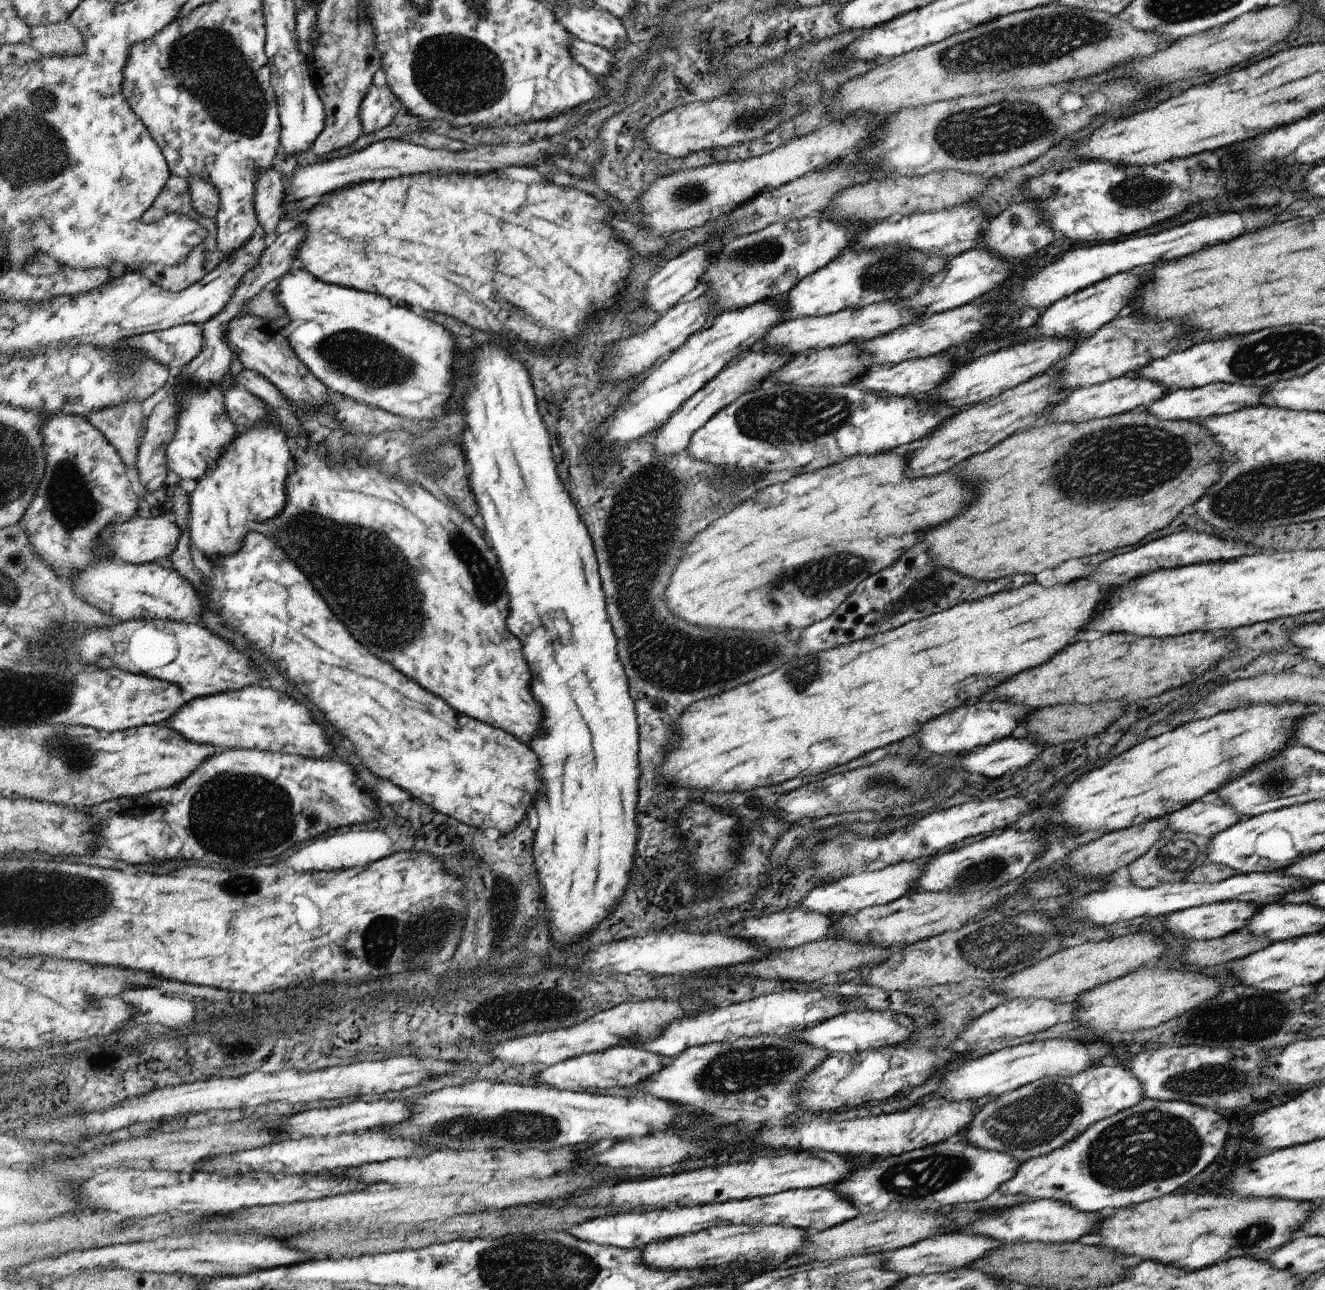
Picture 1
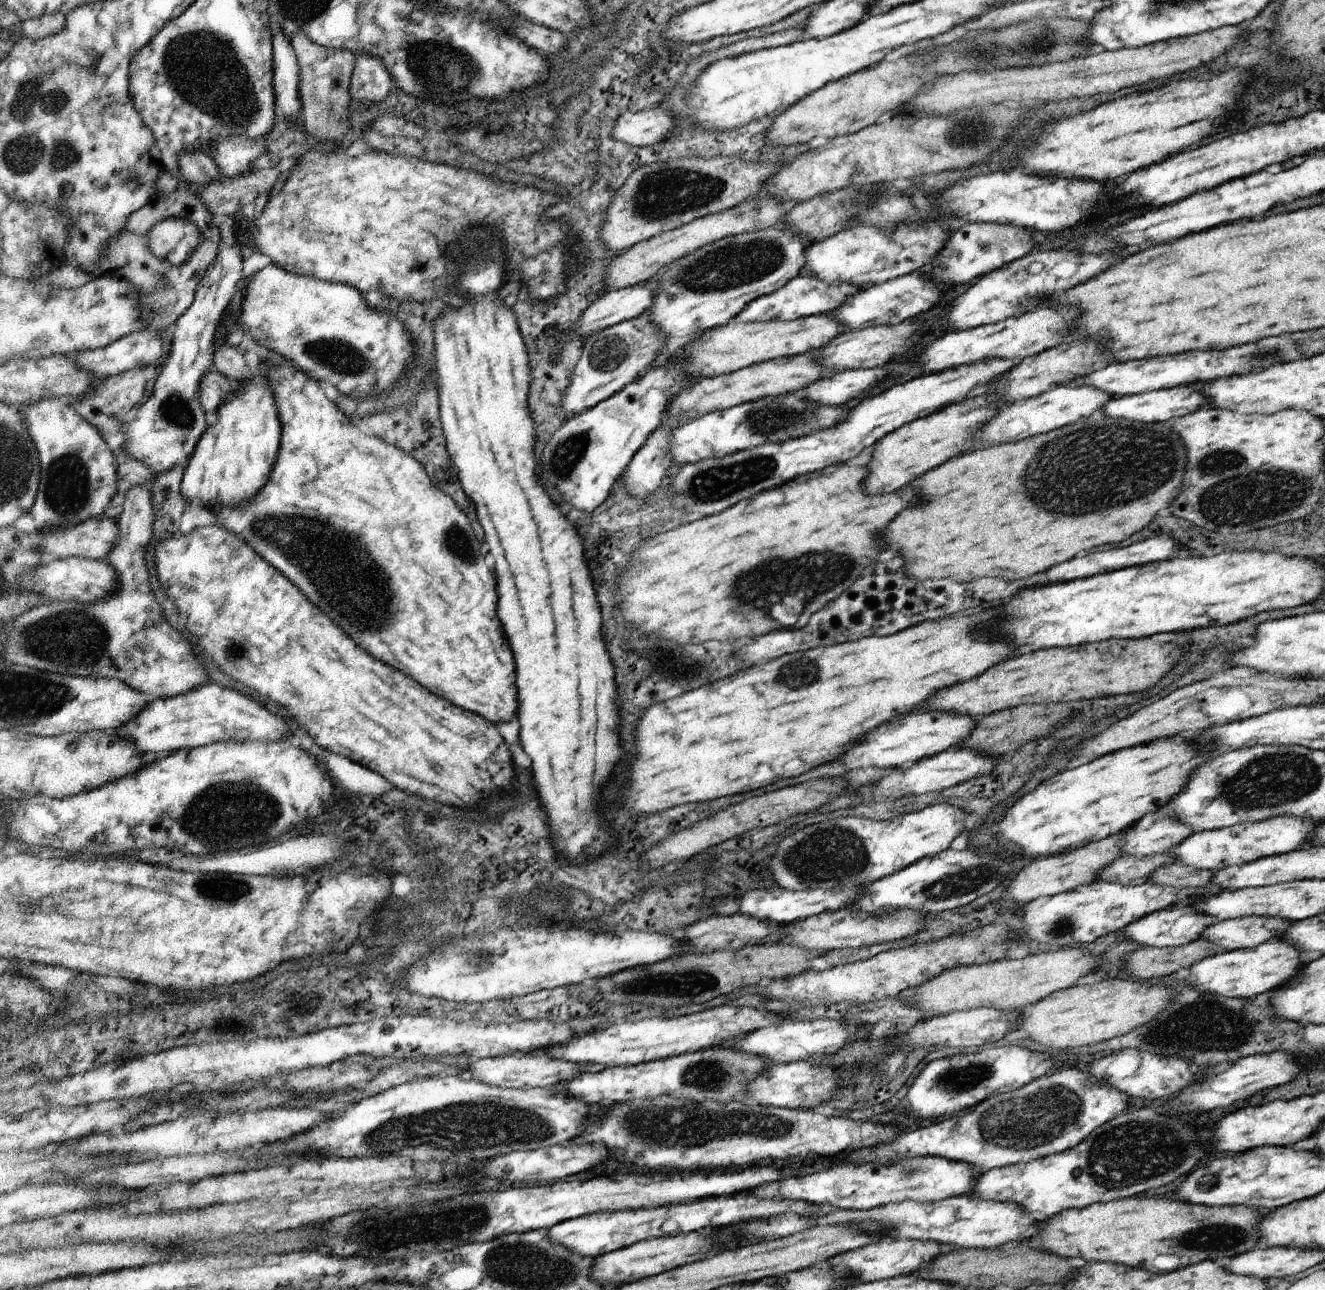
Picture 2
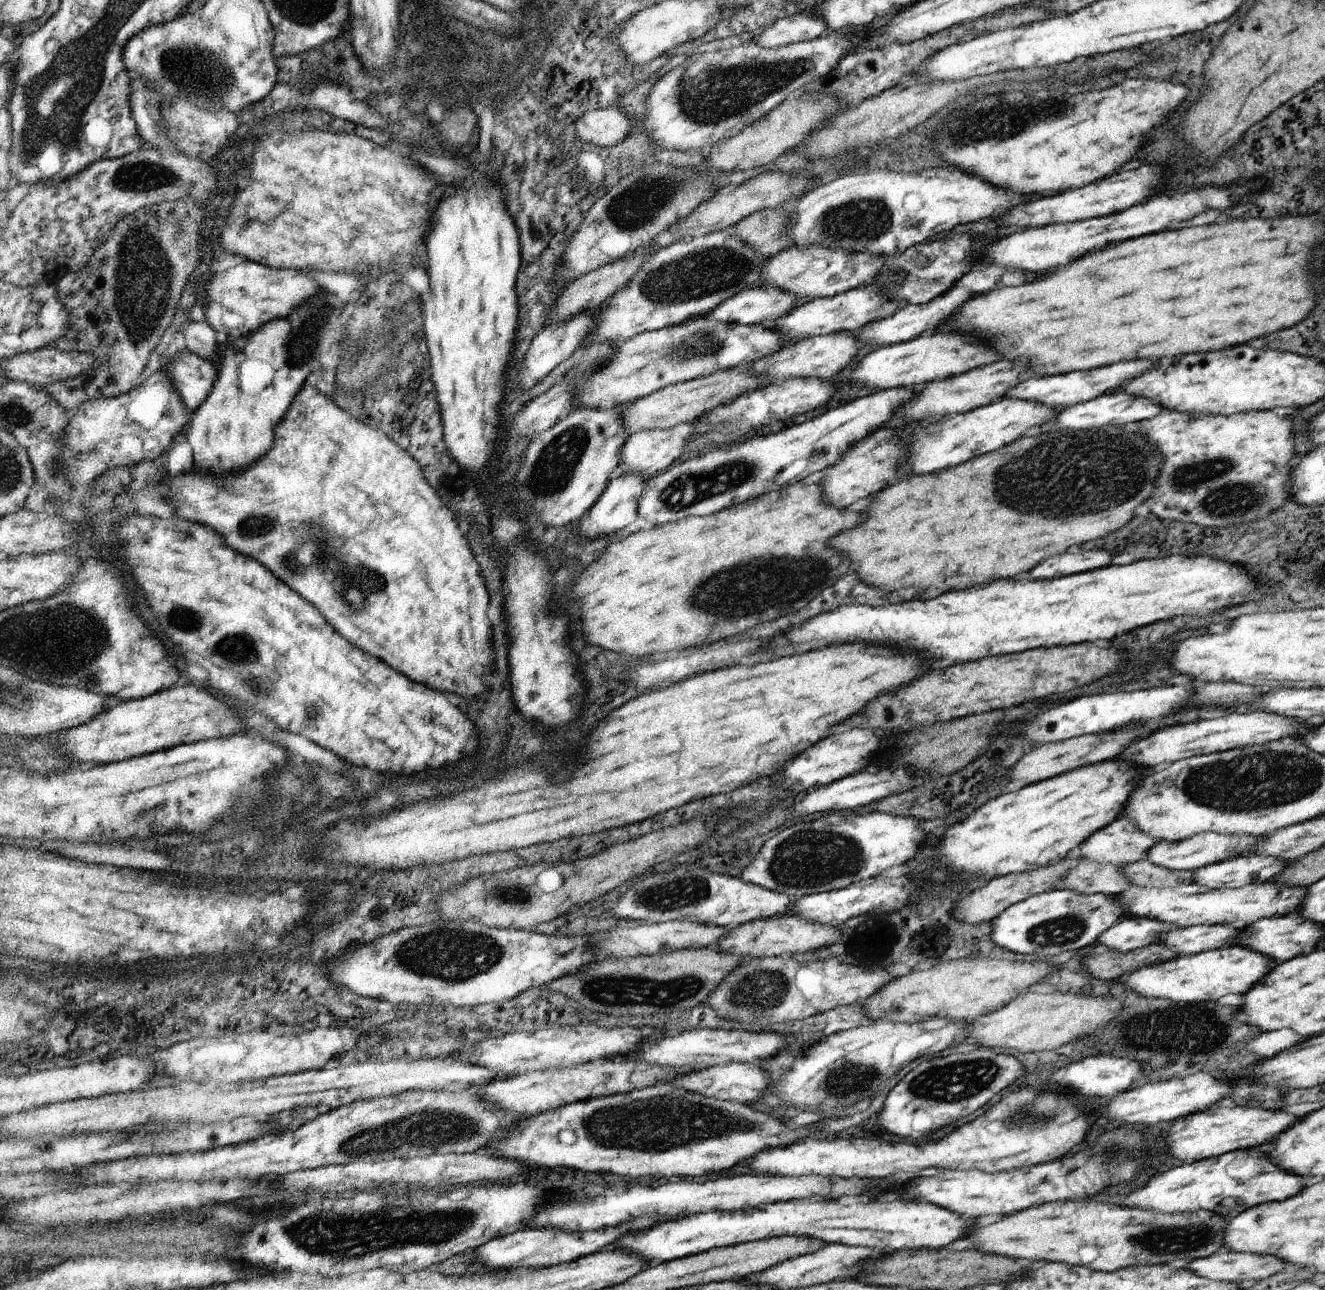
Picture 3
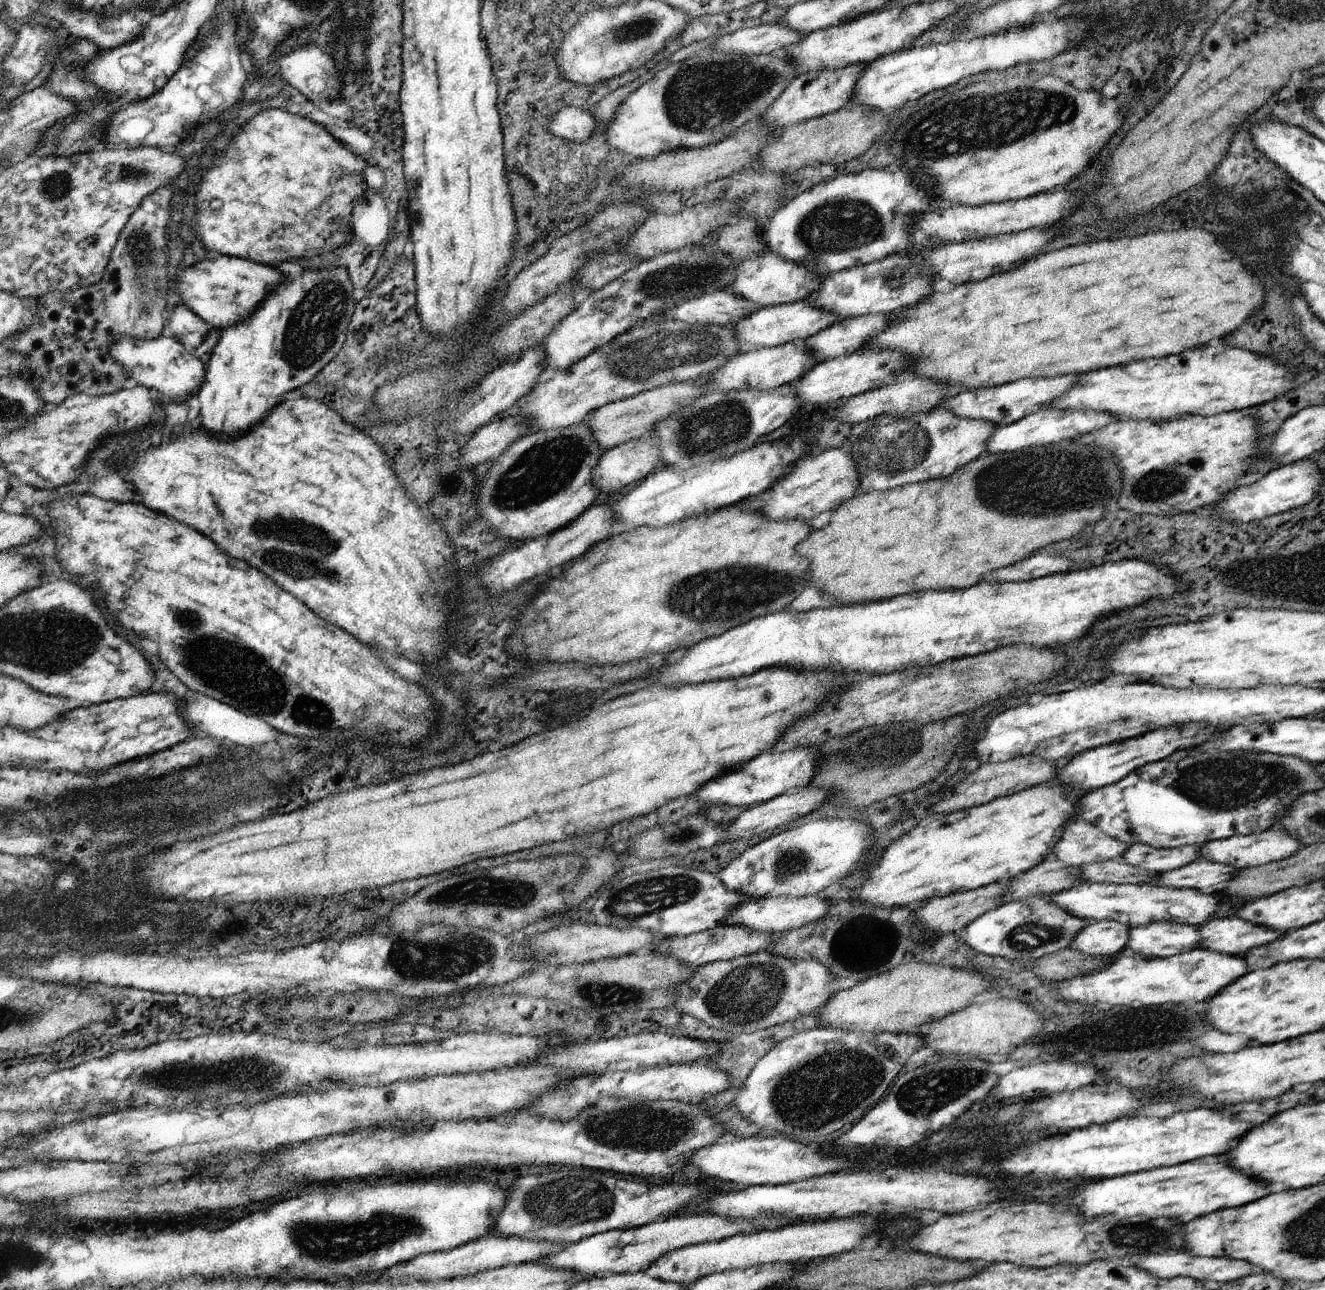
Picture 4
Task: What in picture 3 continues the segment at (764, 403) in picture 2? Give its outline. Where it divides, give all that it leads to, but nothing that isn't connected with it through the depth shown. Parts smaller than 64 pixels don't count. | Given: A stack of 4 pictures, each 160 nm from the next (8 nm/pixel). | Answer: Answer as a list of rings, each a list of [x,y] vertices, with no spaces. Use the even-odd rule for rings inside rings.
[[[681,423],[668,429],[649,429],[629,434],[621,450],[621,462],[617,466],[618,473],[644,474],[650,478],[661,473],[671,464],[679,461],[686,452],[688,443],[694,438],[694,424]]]

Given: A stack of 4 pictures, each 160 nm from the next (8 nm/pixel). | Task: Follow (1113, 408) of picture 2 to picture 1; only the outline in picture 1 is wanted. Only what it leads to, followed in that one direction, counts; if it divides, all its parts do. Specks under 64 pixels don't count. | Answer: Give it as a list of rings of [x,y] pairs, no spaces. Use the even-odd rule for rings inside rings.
[[[1209,383],[1202,387],[1177,389],[1176,391],[1167,392],[1163,398],[1151,403],[1145,410],[1160,419],[1199,421],[1210,416],[1229,414],[1245,407],[1257,406],[1260,404],[1262,394],[1267,389],[1237,383]]]

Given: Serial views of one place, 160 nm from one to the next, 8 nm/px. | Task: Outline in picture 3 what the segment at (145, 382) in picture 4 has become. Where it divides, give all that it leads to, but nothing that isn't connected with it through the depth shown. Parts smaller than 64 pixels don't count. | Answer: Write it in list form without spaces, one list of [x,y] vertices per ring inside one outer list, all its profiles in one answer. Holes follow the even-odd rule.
[[[177,345],[165,353],[159,367],[167,372],[191,412],[206,403],[220,373],[218,364]]]

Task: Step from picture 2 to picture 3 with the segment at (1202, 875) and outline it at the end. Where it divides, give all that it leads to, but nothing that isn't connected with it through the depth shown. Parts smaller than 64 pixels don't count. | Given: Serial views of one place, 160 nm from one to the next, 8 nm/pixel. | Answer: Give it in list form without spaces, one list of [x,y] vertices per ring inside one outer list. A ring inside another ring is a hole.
[[[1146,858],[1121,868],[1132,885],[1139,887],[1171,888],[1191,883],[1194,875],[1194,872],[1190,870],[1178,871],[1157,866]]]

